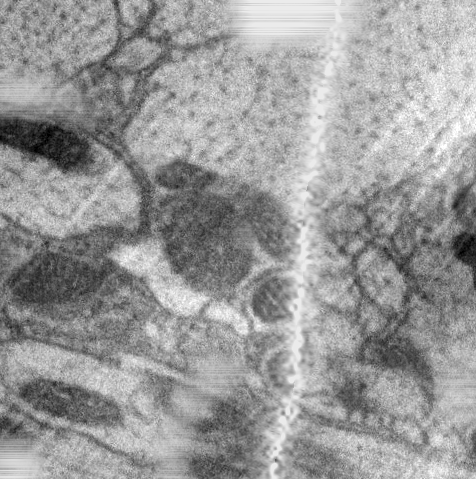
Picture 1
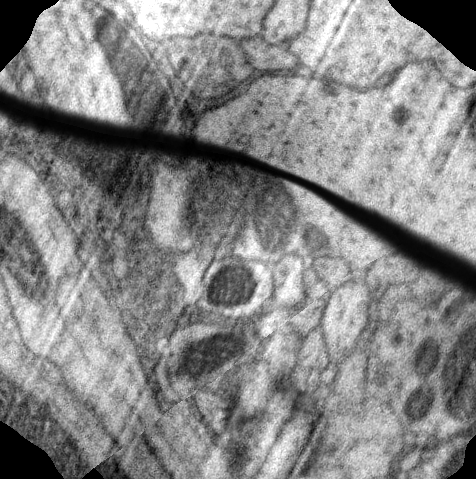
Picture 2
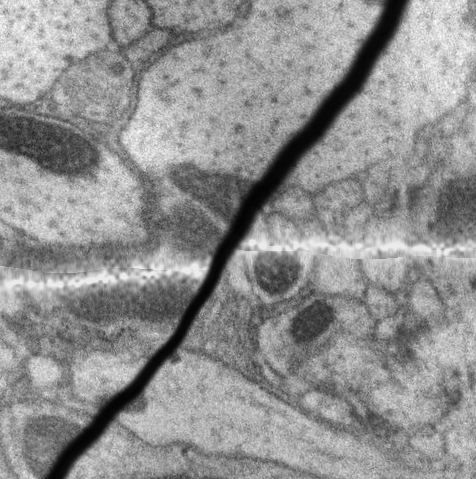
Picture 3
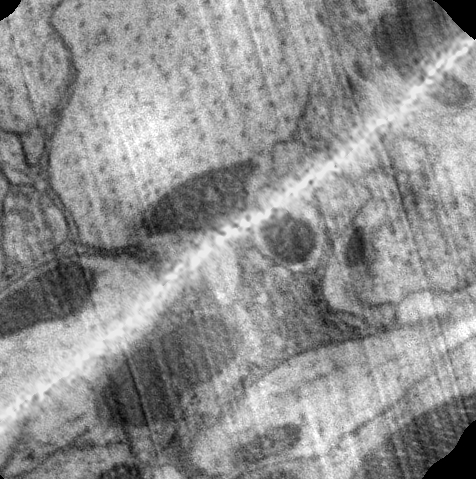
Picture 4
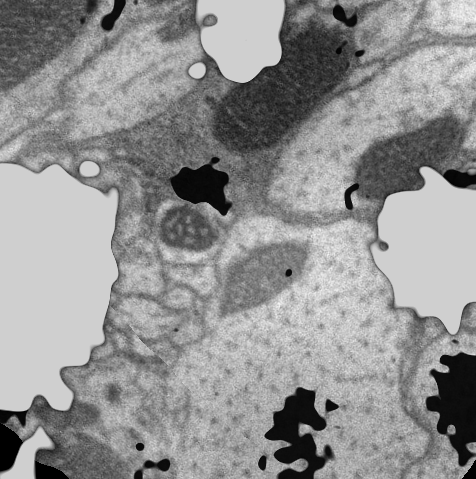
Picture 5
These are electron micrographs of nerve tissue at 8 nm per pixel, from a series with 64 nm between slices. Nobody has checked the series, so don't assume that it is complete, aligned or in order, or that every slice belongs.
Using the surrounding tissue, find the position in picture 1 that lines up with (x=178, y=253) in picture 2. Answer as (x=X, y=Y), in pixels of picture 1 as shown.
(x=205, y=299)

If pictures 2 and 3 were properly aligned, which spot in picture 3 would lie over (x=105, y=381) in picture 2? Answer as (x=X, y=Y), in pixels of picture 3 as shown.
(x=238, y=423)

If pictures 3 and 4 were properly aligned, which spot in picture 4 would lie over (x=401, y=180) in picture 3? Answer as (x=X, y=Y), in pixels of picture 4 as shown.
(x=342, y=65)

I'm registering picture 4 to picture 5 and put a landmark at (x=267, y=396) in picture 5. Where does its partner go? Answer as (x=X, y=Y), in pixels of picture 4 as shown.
(x=210, y=76)

